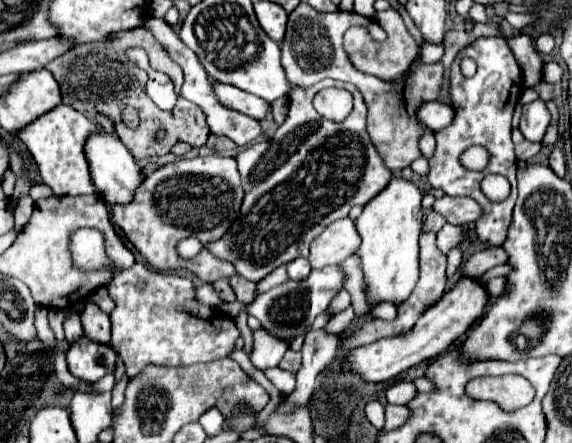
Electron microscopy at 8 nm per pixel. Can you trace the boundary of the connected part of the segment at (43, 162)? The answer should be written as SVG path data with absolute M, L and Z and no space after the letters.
M60 104L48 114L34 120L30 126L26 126L20 134L16 134L32 152L40 176L46 186L52 188L56 196L78 196L78 194L94 194L94 182L90 178L88 160L84 154L84 144L90 134L100 132L96 122L86 118L84 114L76 112L74 108Z

